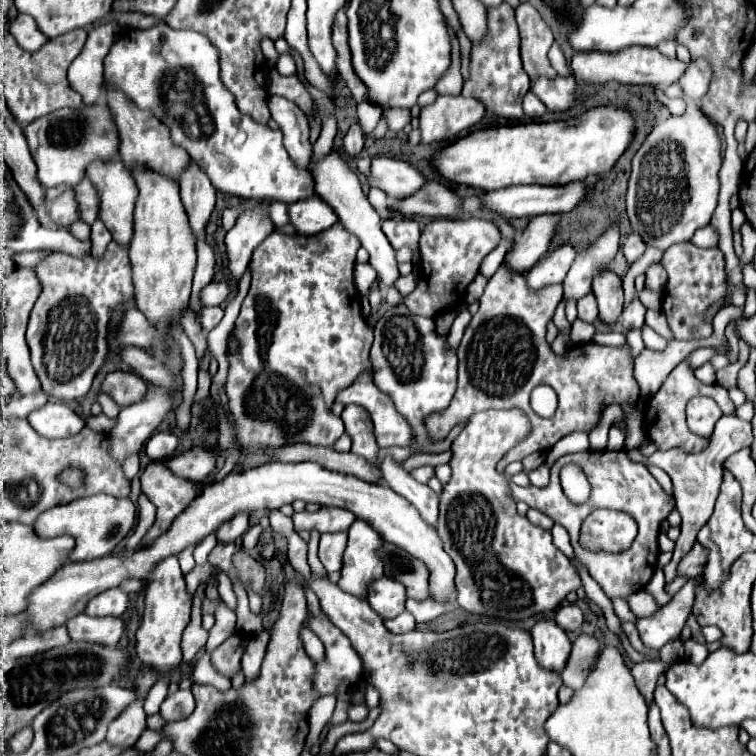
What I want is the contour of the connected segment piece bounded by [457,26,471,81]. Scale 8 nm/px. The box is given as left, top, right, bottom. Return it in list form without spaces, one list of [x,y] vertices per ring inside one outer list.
[[[459,26],[457,36],[459,36],[459,44],[461,44],[461,73],[464,81],[466,81],[469,78],[469,48],[471,48],[471,42],[465,36],[465,32],[463,32],[461,26]]]

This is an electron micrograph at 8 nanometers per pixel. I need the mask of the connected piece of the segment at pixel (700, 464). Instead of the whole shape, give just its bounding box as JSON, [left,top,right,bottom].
[628,412,753,582]

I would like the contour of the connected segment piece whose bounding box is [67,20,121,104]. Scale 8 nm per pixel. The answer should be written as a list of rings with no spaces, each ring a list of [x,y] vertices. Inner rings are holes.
[[[115,20],[93,28],[87,36],[83,52],[69,66],[69,84],[83,96],[85,104],[99,102],[103,92],[103,58],[113,46],[119,30],[121,28]]]

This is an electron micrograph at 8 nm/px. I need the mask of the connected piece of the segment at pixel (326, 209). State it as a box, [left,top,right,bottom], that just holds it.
[289,196,337,234]

